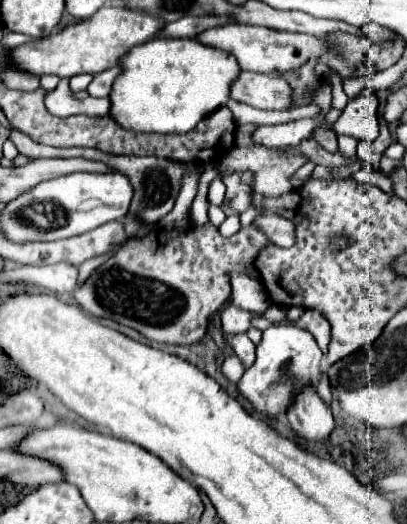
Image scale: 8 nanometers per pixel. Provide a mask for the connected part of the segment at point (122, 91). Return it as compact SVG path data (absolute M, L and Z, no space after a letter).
M154 37L130 49L120 65L124 71L110 93L110 115L120 127L144 133L188 133L204 115L230 101L230 87L240 75L234 55L208 47L198 39Z

